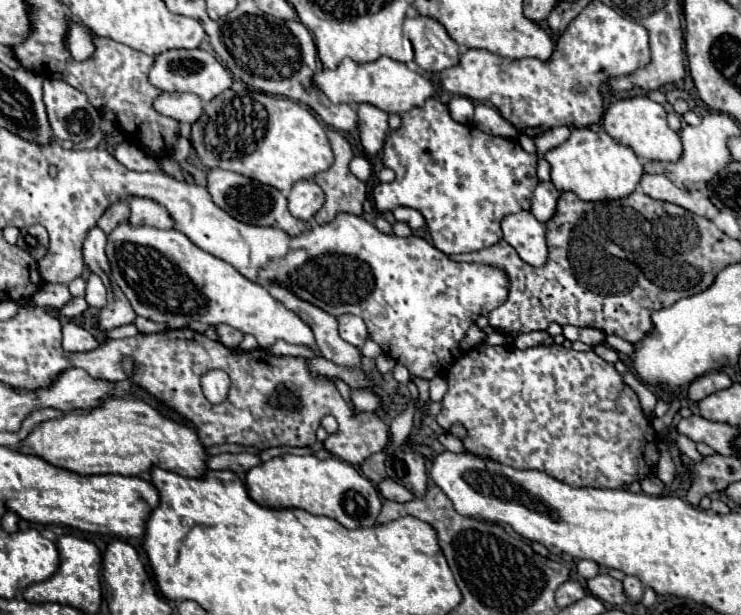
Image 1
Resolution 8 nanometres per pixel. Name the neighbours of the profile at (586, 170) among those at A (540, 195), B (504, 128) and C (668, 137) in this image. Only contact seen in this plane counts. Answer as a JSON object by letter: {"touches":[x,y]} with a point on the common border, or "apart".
{"A":{"touches":[555,186]},"B":"apart","C":{"touches":[622,144]}}

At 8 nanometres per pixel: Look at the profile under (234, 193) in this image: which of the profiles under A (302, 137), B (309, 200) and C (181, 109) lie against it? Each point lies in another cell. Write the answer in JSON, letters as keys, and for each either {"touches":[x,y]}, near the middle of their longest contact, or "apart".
{"A":{"touches":[248,177]},"B":{"touches":[289,210]},"C":"apart"}

